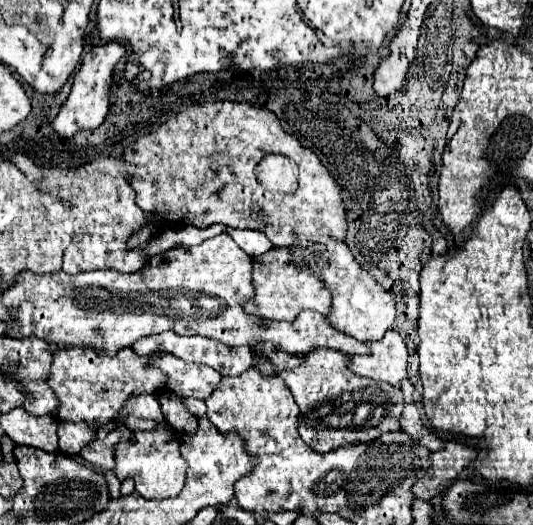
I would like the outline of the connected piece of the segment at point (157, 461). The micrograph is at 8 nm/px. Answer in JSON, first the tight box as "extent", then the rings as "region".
{"extent":[113,423,187,499],"region":[[[159,423],[151,431],[133,431],[131,437],[121,437],[115,445],[115,467],[113,473],[119,481],[133,479],[135,491],[145,499],[165,499],[175,497],[185,485],[187,463],[179,453],[179,435],[167,423]]]}

